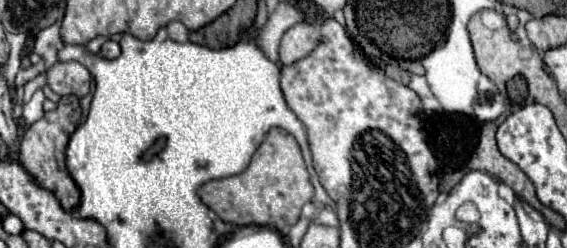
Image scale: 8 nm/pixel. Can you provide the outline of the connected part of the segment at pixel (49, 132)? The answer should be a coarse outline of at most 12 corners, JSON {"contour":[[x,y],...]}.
{"contour":[[76,96],[34,122],[20,162],[64,210],[80,202],[66,146],[80,122]]}

